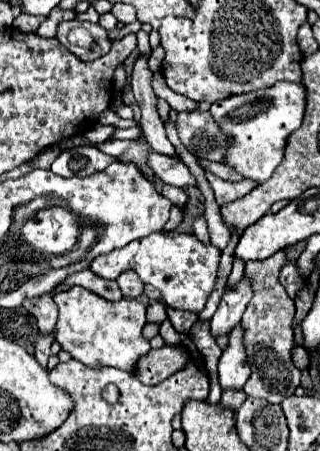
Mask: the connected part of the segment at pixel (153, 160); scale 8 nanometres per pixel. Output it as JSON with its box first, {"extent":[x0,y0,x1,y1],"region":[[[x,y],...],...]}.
{"extent":[148,151,196,187],"region":[[[150,151],[148,153],[148,167],[154,171],[154,175],[160,181],[164,181],[168,185],[176,185],[176,187],[196,185],[192,173],[188,171],[188,167],[180,159],[172,159],[172,157]]]}

